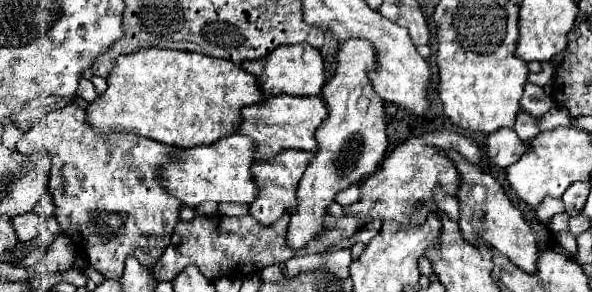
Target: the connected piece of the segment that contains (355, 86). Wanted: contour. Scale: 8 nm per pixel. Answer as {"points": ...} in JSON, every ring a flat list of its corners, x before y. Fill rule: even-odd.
{"points":[[351,39,339,45,337,51,337,69,333,79,323,87,323,99,329,107,327,119,315,133,319,143,317,155,311,159,307,171,303,173,297,189,299,209,291,215,291,223,287,229,287,245,291,249,303,249,311,239,315,239,323,231,323,221,329,217,329,205,335,203,337,193,345,191,349,185,367,179,377,171,379,163,387,153,387,121,383,99,373,91,369,71,377,65,375,47,363,39],[365,97,369,105,365,111,357,107,359,99]]}

